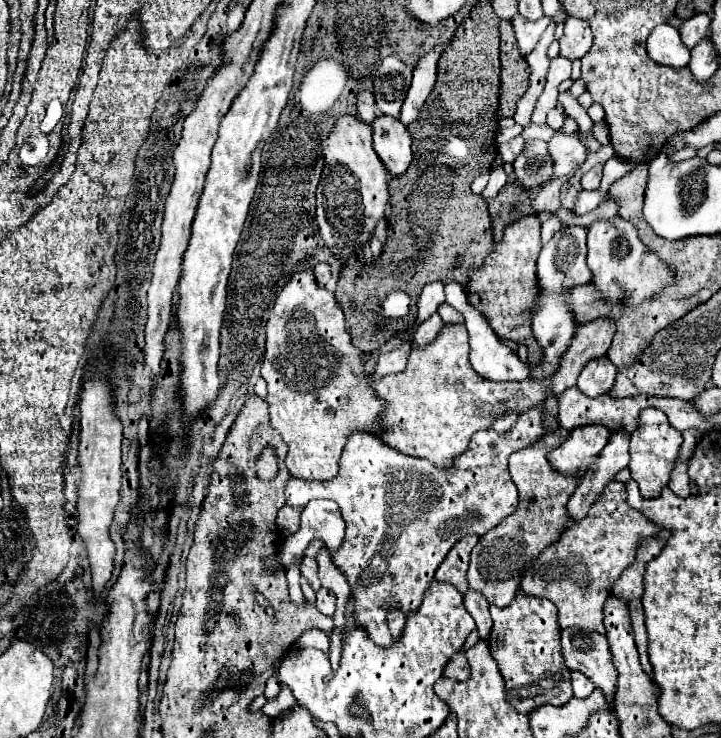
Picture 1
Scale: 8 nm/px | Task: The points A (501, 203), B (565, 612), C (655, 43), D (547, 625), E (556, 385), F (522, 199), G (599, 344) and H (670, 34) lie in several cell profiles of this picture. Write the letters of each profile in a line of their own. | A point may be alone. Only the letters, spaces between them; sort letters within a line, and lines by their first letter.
A F
B
C H
D
E G

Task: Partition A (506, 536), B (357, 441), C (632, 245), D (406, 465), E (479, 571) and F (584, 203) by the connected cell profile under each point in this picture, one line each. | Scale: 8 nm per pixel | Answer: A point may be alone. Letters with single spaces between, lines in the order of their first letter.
A E
B D
C
F

